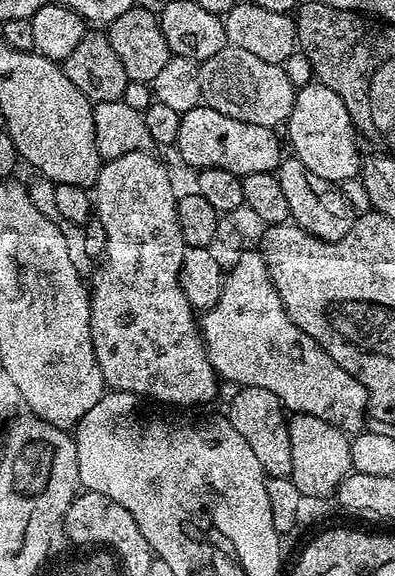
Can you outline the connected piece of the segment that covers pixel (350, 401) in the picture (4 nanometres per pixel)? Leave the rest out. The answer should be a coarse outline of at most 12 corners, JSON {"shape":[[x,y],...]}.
{"shape":[[259,248],[199,318],[221,382],[349,435],[366,387],[286,315]]}

